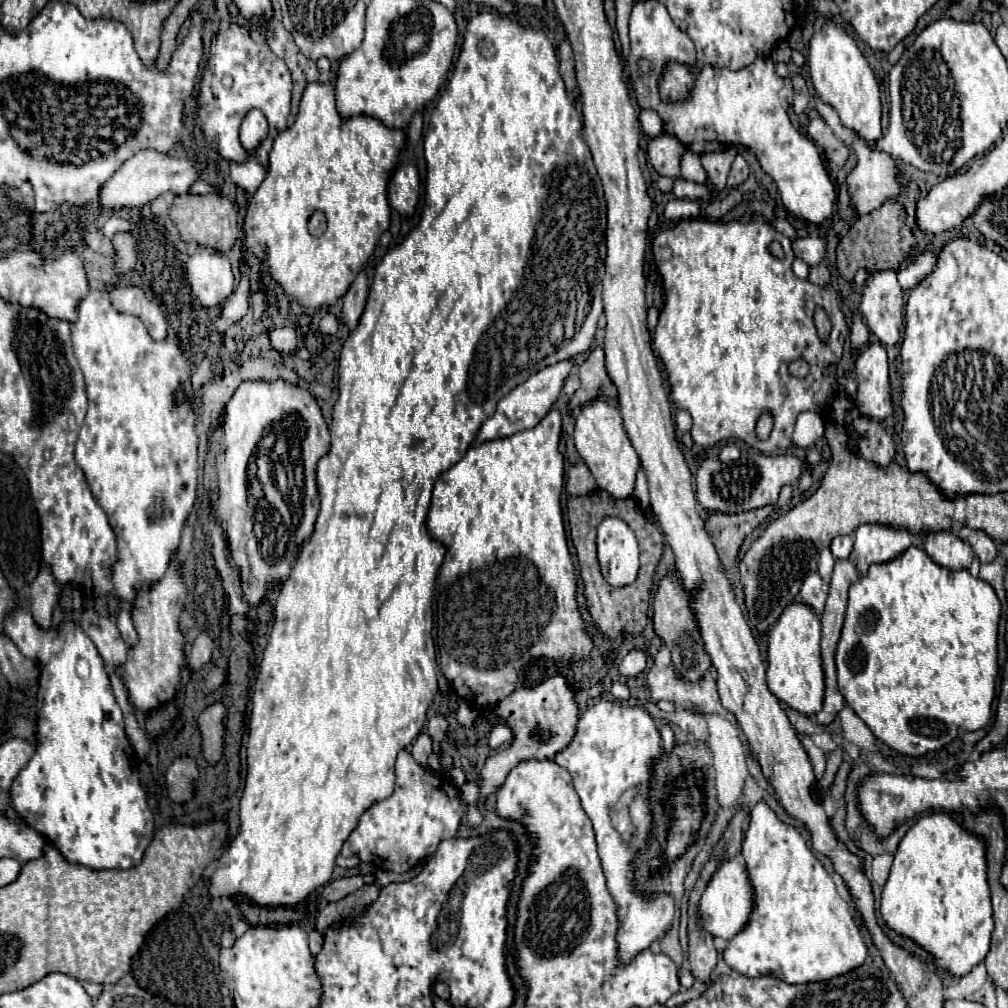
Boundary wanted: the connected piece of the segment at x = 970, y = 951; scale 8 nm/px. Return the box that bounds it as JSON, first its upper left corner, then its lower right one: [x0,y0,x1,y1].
[881,814,993,978]

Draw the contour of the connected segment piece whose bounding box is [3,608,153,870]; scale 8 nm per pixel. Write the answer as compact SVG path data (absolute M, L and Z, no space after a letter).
M22 608L9 610L3 628L23 656L39 658L39 662L43 660L37 694L37 750L11 786L11 804L15 812L27 826L53 842L69 862L97 870L127 870L141 864L143 852L153 838L153 812L147 806L147 796L141 786L137 754L127 742L123 716L95 644L71 622L61 622L59 630L53 632L42 630Z

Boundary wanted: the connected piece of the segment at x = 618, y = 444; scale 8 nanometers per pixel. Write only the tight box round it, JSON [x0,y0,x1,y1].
[575,400,639,500]

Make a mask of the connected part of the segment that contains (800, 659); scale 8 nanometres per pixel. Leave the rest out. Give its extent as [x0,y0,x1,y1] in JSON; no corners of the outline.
[767,602,825,716]

